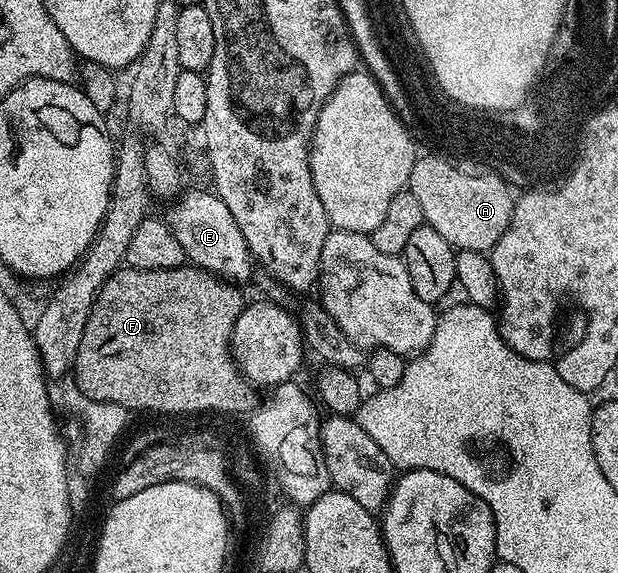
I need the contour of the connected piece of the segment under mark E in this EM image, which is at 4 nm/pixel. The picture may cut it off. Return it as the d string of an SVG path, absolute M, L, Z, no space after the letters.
M199 189L196 193L180 192L166 206L166 223L177 235L177 243L181 243L183 256L190 264L197 265L200 269L208 269L215 276L232 283L250 282L253 277L253 258L245 235L241 235L237 219L233 219L233 214L229 207L225 207L219 194L207 189Z

